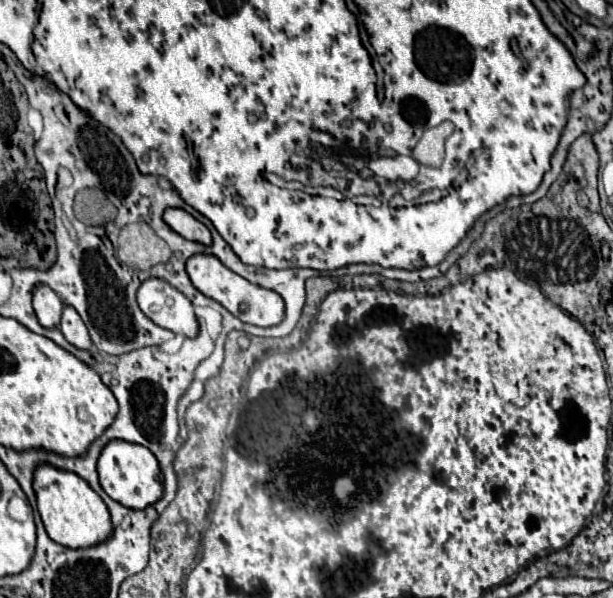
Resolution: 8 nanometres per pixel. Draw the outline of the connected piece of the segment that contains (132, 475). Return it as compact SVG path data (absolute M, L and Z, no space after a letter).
M114 440L106 444L106 448L98 458L98 474L104 492L112 500L132 510L144 510L150 504L156 504L164 496L164 476L160 464L156 456L140 444L126 444L122 440Z

